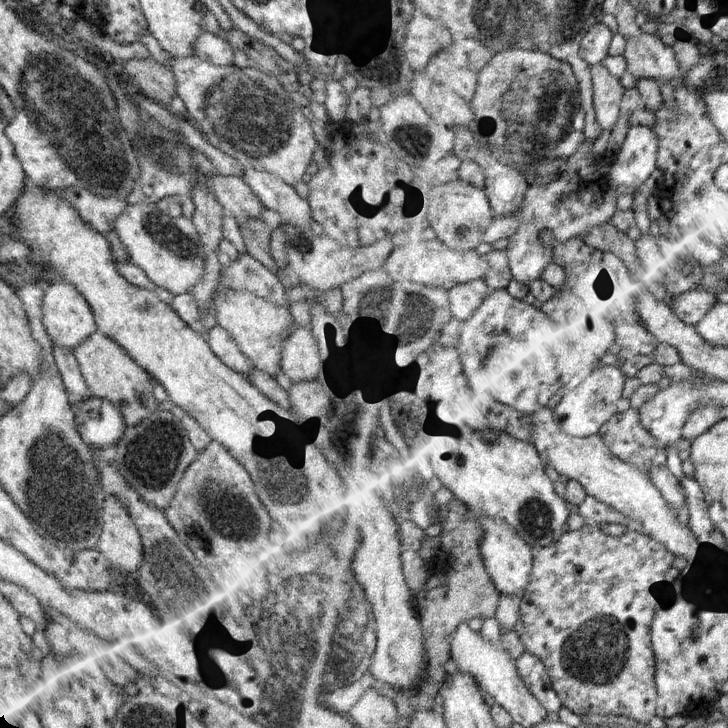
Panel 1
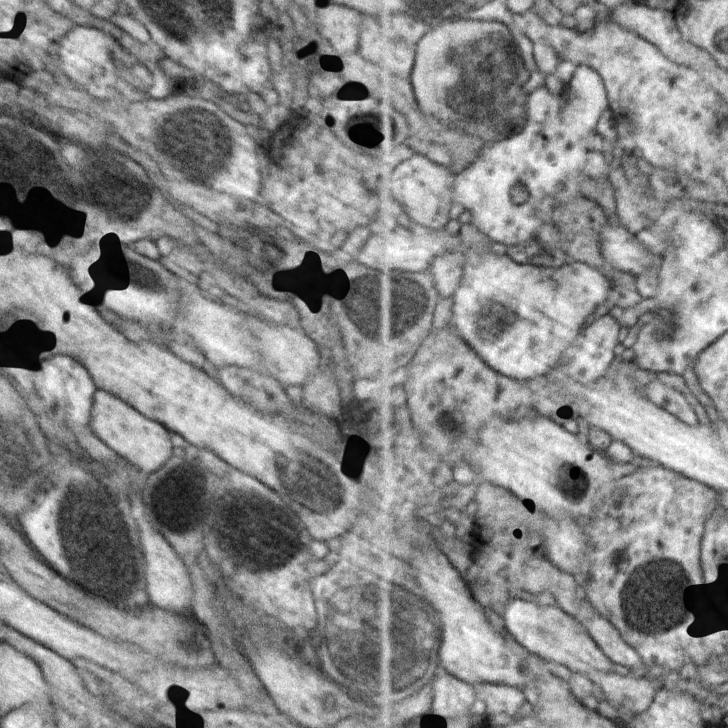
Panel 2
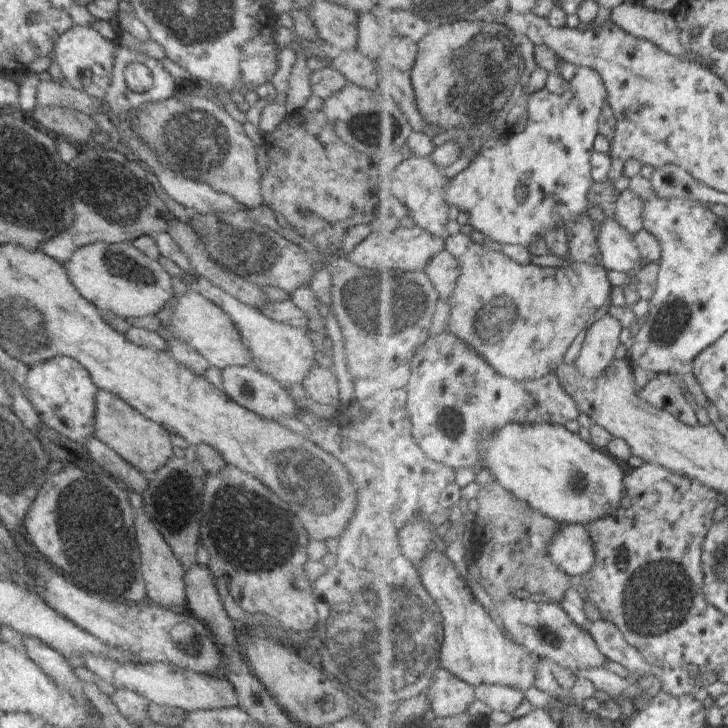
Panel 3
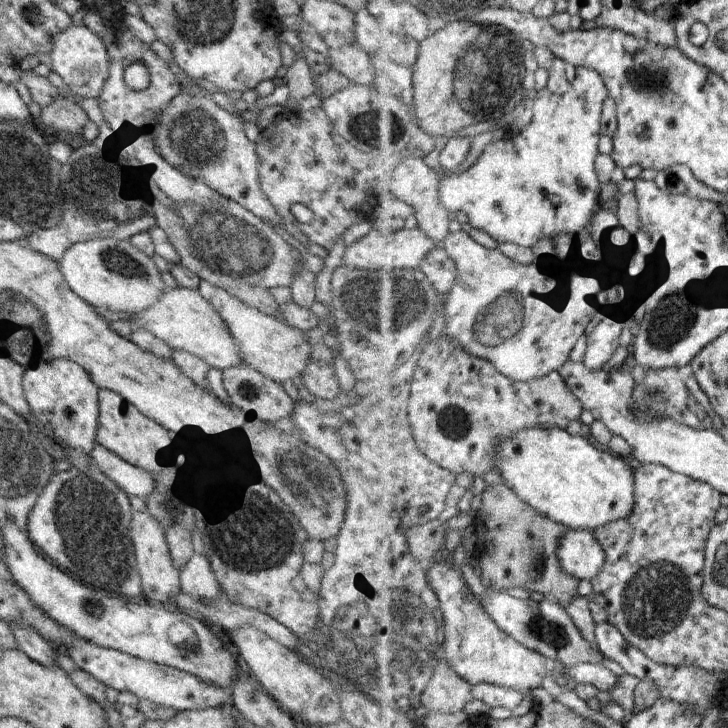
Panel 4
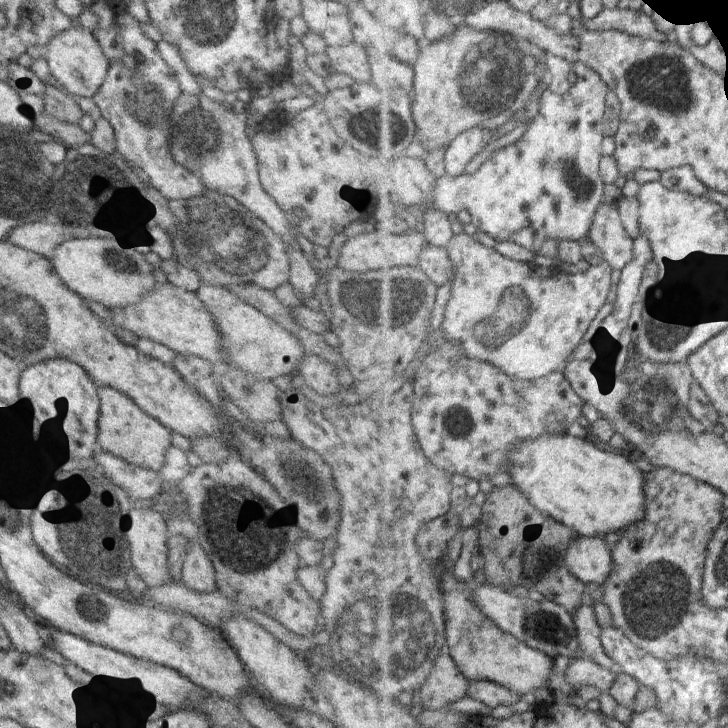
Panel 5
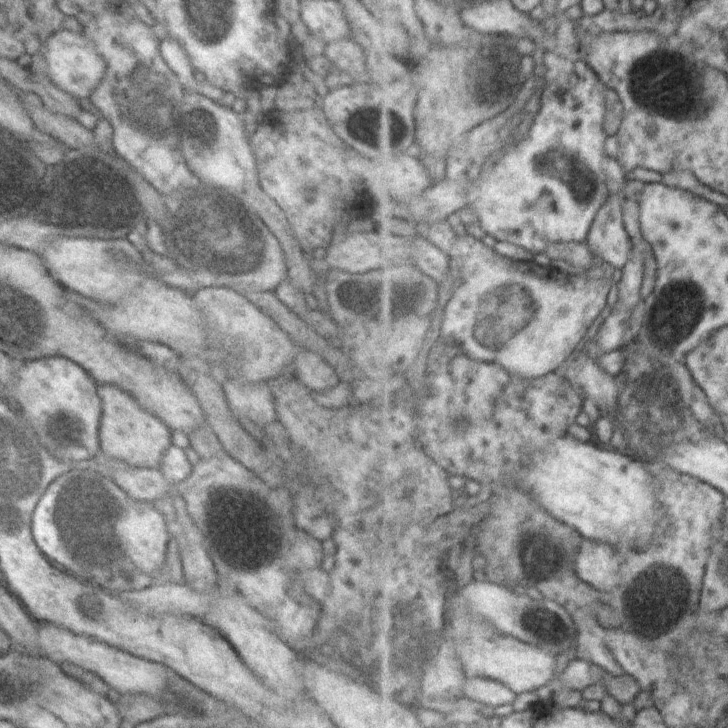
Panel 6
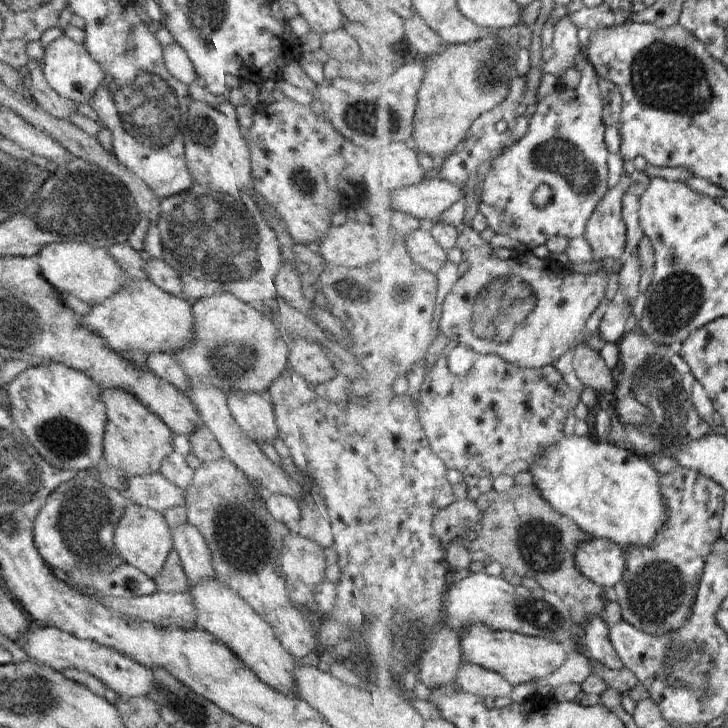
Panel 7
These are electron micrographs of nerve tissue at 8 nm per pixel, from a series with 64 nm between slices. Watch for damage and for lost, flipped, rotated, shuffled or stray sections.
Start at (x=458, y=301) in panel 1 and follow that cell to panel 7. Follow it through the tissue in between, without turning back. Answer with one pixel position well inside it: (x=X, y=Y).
(x=423, y=246)

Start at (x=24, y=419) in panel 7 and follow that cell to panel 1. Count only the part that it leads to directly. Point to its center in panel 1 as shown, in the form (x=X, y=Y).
(x=68, y=319)

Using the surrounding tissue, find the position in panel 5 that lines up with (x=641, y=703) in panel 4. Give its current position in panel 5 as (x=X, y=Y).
(x=641, y=703)

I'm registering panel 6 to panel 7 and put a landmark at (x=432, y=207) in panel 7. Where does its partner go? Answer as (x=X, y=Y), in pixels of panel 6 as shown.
(x=434, y=214)

